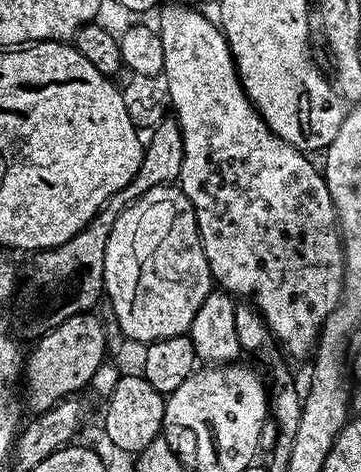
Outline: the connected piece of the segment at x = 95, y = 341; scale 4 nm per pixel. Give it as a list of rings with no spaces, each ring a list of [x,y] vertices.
[[[91,312],[78,314],[69,320],[65,320],[61,324],[57,324],[57,328],[46,331],[46,333],[40,337],[43,339],[32,348],[31,354],[29,350],[25,358],[25,382],[27,378],[26,409],[28,406],[31,412],[48,410],[63,401],[63,399],[78,395],[80,393],[78,390],[86,391],[88,387],[90,387],[91,381],[93,380],[93,372],[97,372],[97,368],[105,361],[106,354],[103,353],[109,349],[104,323],[102,321],[99,323],[98,320],[94,318],[95,316],[96,315]]]

